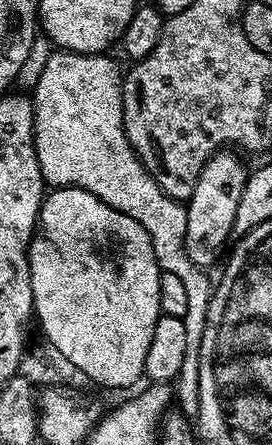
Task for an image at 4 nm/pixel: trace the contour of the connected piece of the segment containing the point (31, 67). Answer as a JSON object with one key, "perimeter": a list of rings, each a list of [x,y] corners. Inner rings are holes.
{"perimeter":[[[37,37],[33,41],[33,45],[29,45],[29,57],[25,57],[25,65],[21,65],[21,73],[19,74],[18,82],[24,83],[27,87],[35,87],[35,95],[33,94],[33,102],[35,105],[35,152],[37,153],[37,161],[41,165],[41,173],[43,174],[44,184],[48,188],[56,187],[80,187],[89,193],[93,193],[93,197],[101,197],[101,201],[105,201],[105,205],[109,205],[113,209],[117,209],[121,213],[125,213],[129,217],[133,217],[133,221],[137,221],[137,225],[141,225],[141,229],[145,229],[145,233],[149,233],[149,237],[153,241],[153,253],[159,262],[160,271],[168,271],[169,273],[177,273],[177,277],[181,277],[181,282],[185,285],[185,294],[189,302],[185,309],[185,317],[182,319],[185,325],[185,361],[181,361],[181,369],[177,376],[177,382],[173,387],[173,399],[177,404],[178,410],[188,417],[195,417],[199,414],[199,394],[201,393],[201,337],[205,333],[205,321],[207,320],[207,310],[209,309],[209,301],[213,290],[212,280],[207,280],[208,272],[202,267],[198,267],[187,256],[187,250],[183,248],[185,245],[185,221],[187,220],[187,208],[182,202],[173,197],[169,197],[161,189],[161,185],[157,185],[154,177],[143,168],[143,163],[135,156],[135,151],[131,147],[131,143],[127,140],[127,134],[123,128],[123,80],[124,76],[119,75],[119,67],[110,59],[110,54],[100,53],[98,55],[86,55],[85,53],[77,53],[76,51],[65,51],[62,49],[53,50],[53,44],[46,37]]]}

